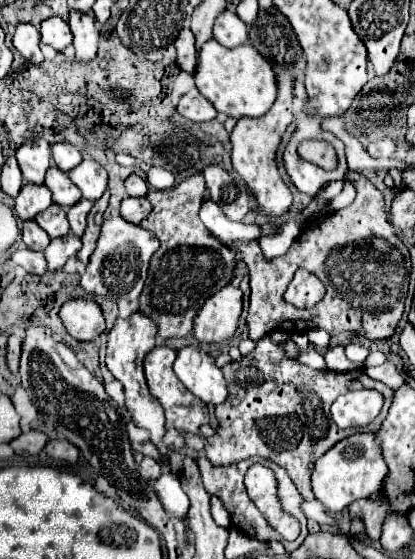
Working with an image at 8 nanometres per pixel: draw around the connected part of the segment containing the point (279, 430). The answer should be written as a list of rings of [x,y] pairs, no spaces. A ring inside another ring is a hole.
[[[269,335],[259,339],[257,347],[249,355],[227,363],[223,367],[223,375],[227,379],[229,397],[223,405],[215,407],[219,427],[215,435],[205,441],[207,459],[213,465],[231,465],[251,455],[269,457],[289,473],[305,501],[315,499],[311,491],[313,463],[337,441],[357,433],[357,429],[339,429],[329,417],[329,407],[333,405],[335,397],[363,387],[373,387],[385,395],[385,405],[381,409],[381,415],[375,419],[375,425],[359,429],[365,433],[377,431],[381,427],[395,393],[387,385],[373,381],[363,369],[353,369],[347,373],[311,369],[297,359],[287,357],[283,347],[279,343],[273,343]],[[237,379],[251,379],[251,383],[237,383]]]

